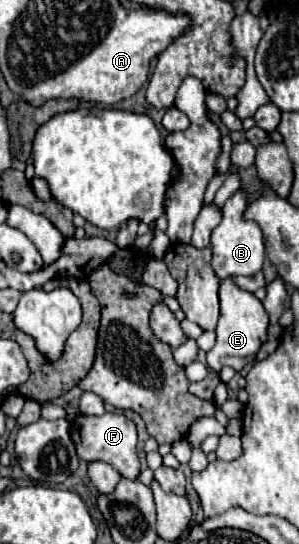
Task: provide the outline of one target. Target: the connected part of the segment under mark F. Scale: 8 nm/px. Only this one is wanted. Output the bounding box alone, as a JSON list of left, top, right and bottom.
[71,413,141,479]

